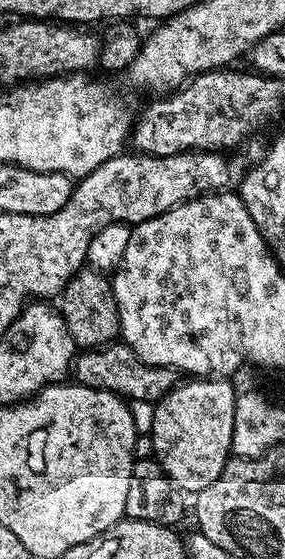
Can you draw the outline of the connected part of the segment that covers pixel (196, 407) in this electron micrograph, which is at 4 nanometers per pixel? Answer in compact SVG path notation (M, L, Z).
M195 377L187 382L191 383L180 382L172 387L168 395L154 404L150 435L154 458L163 466L164 475L180 491L198 493L223 475L227 460L232 458L237 391L223 377Z

